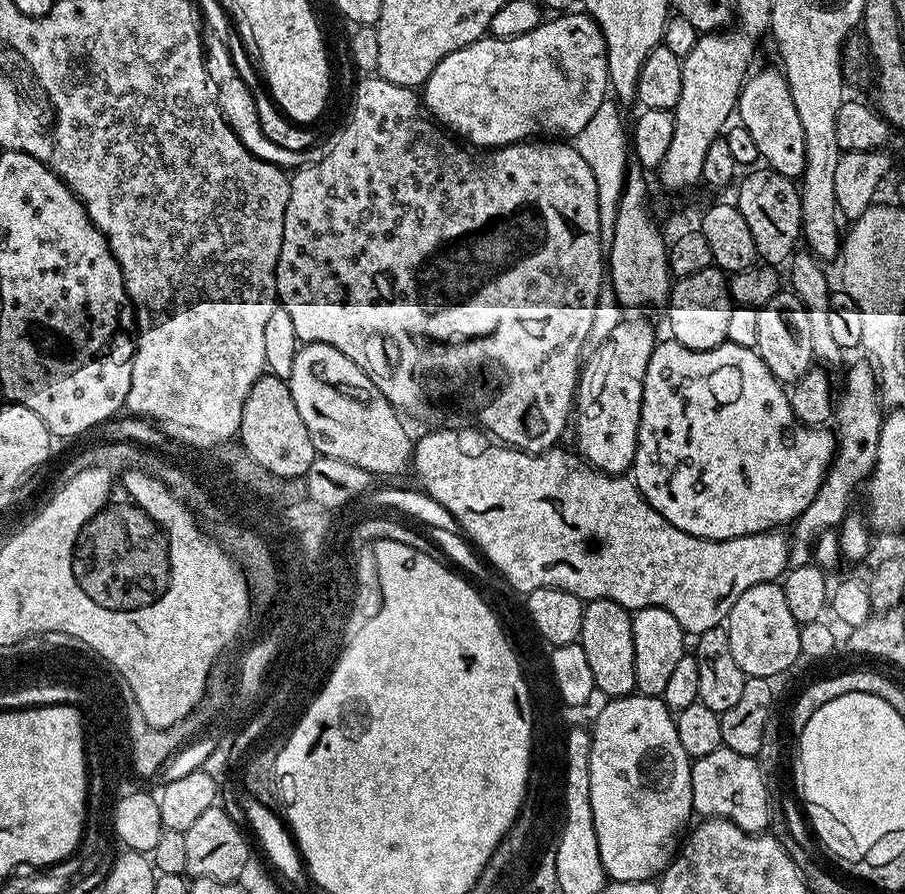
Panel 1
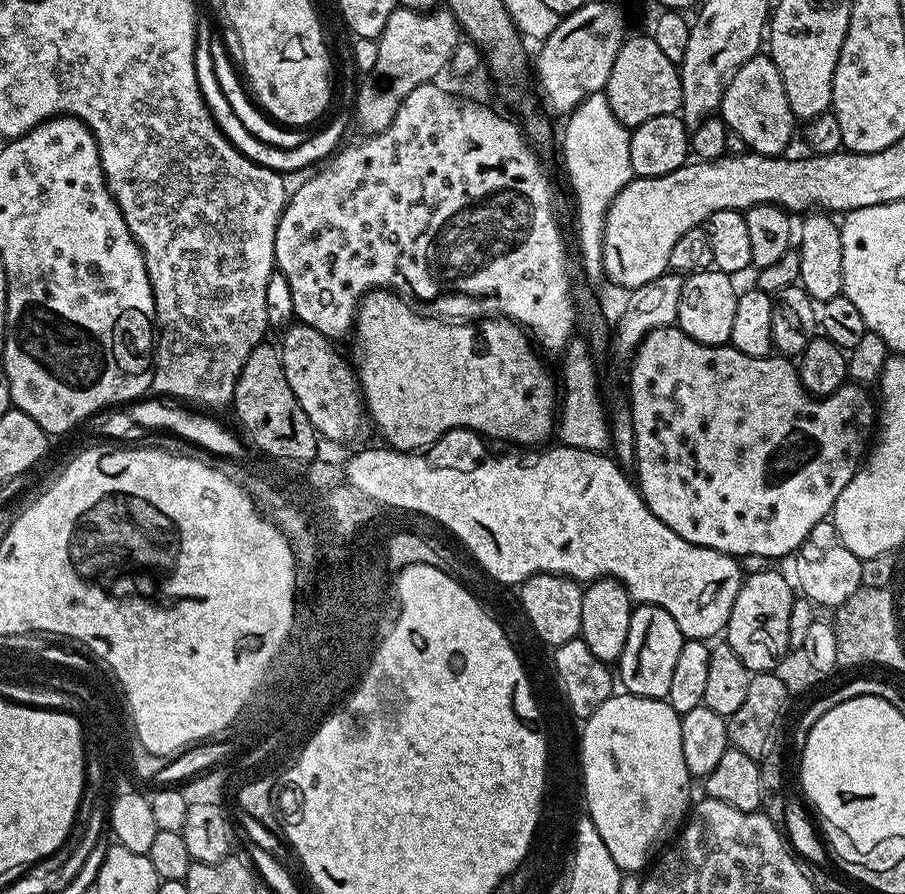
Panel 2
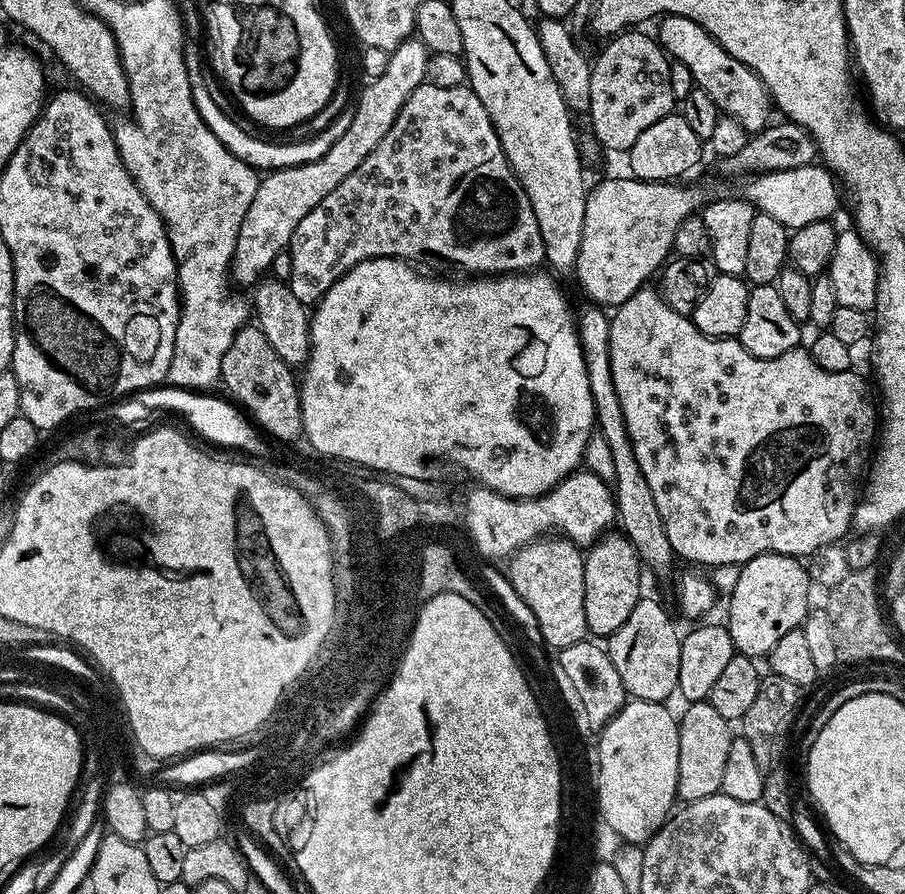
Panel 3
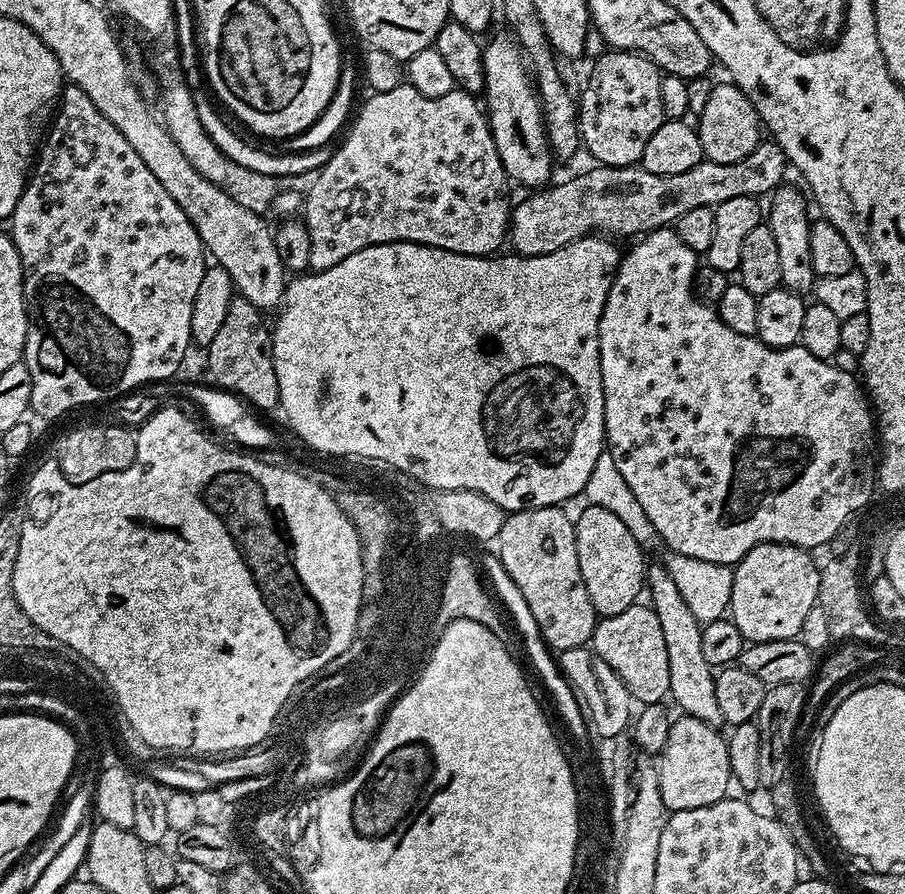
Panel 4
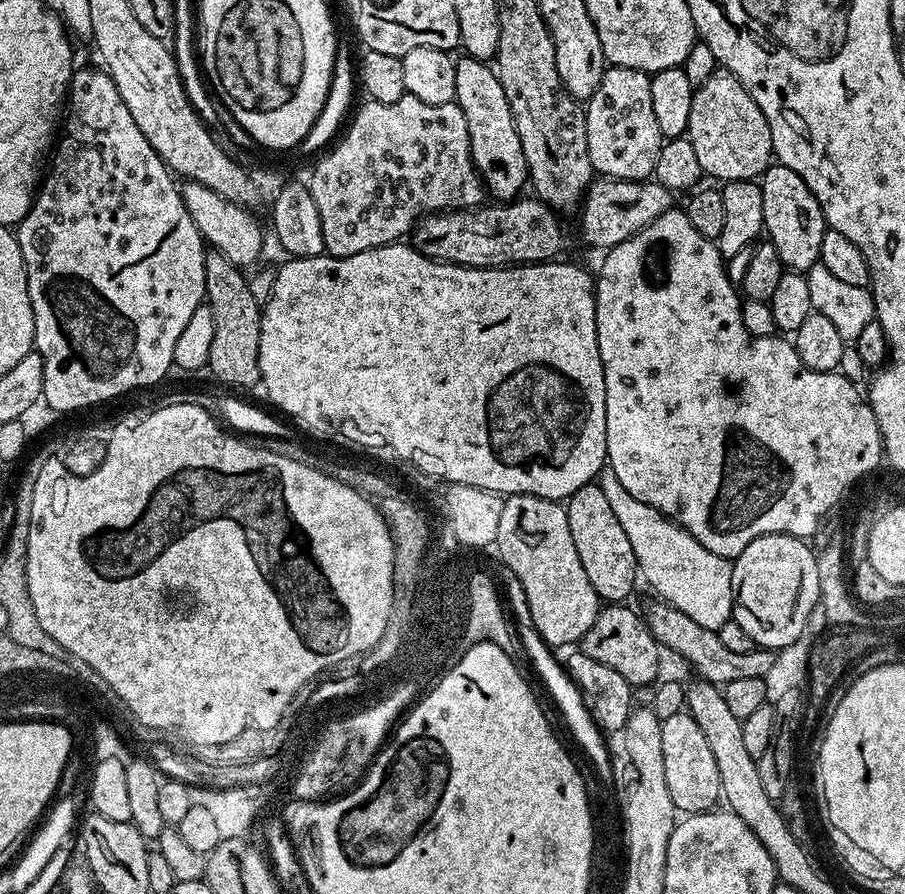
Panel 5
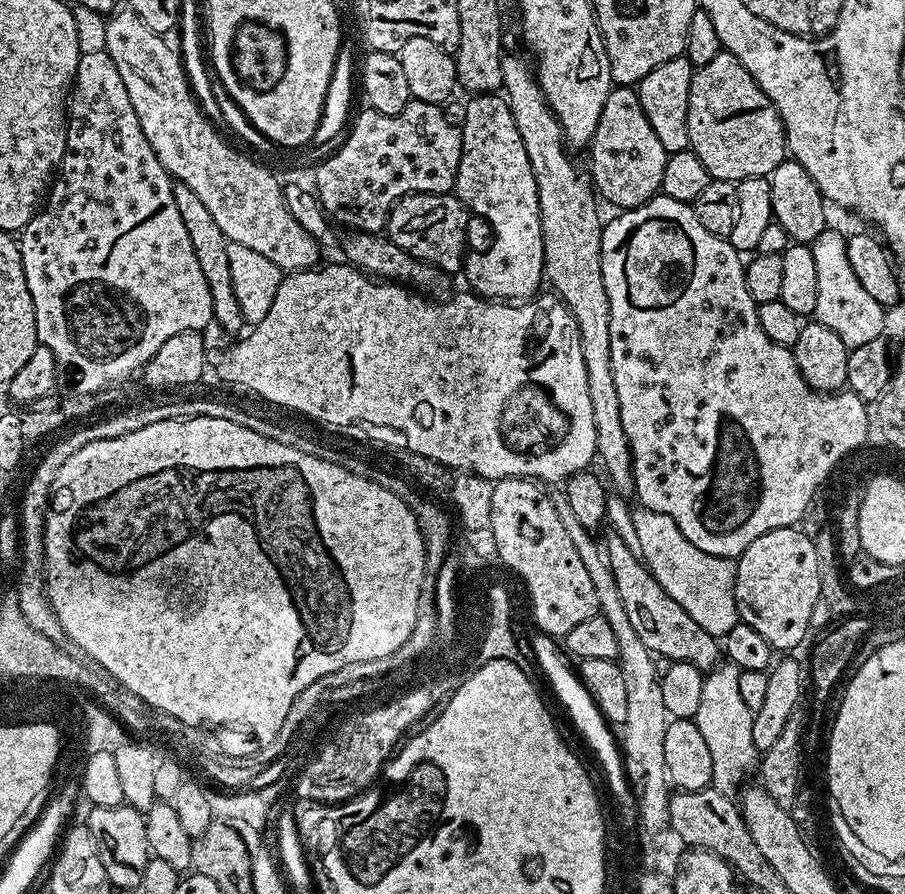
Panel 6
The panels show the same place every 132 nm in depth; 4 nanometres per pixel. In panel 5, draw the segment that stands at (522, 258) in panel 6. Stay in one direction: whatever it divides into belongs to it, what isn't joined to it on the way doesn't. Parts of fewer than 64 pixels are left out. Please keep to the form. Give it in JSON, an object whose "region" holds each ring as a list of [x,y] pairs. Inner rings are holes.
{"region":[[[467,54],[455,57],[454,103],[466,114],[466,130],[470,130],[470,154],[487,195],[500,202],[517,199],[529,183],[526,154],[522,154],[522,142],[518,142],[518,130],[514,130],[514,118],[510,102],[498,82],[496,69],[487,60],[479,60]]]}

